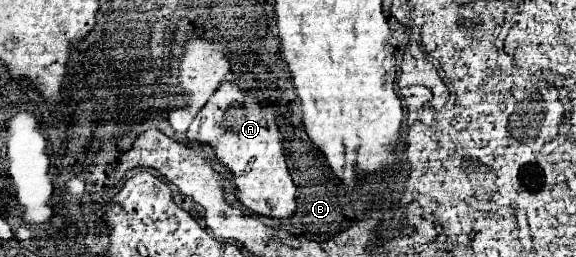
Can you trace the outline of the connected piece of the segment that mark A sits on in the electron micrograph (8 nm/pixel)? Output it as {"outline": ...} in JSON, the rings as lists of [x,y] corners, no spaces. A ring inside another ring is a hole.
{"outline":[[[222,82],[210,100],[200,108],[200,112],[194,116],[188,132],[190,142],[206,142],[216,148],[216,158],[224,162],[230,172],[234,174],[234,184],[238,188],[238,198],[244,202],[244,206],[256,214],[274,216],[274,218],[288,218],[296,210],[296,186],[290,178],[286,156],[284,156],[284,138],[280,134],[278,122],[276,122],[276,108],[256,90],[242,88],[236,82]]]}

